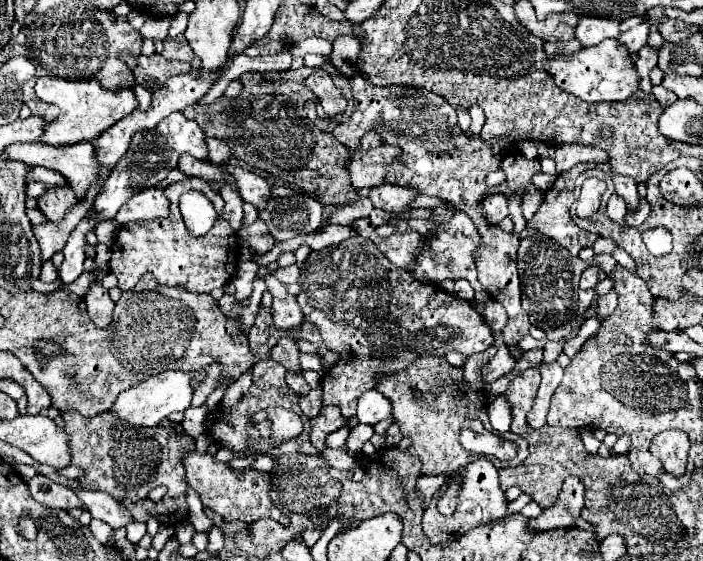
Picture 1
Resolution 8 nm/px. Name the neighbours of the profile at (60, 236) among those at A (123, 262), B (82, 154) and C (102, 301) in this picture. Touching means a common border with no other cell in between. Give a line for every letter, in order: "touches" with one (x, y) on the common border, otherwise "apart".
A: apart
B: touches (89, 189)
C: apart

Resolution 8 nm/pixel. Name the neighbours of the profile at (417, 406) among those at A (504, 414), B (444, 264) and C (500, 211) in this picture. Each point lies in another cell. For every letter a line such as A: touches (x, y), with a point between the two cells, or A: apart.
A: touches (487, 413)
B: apart
C: apart

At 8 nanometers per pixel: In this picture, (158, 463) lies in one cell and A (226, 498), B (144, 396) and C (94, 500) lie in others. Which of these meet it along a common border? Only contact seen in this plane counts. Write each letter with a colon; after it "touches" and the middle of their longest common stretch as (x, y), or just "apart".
A: touches (184, 467)
B: touches (133, 424)
C: touches (114, 498)

